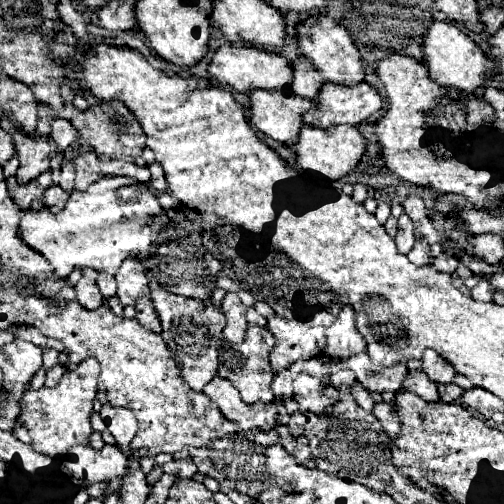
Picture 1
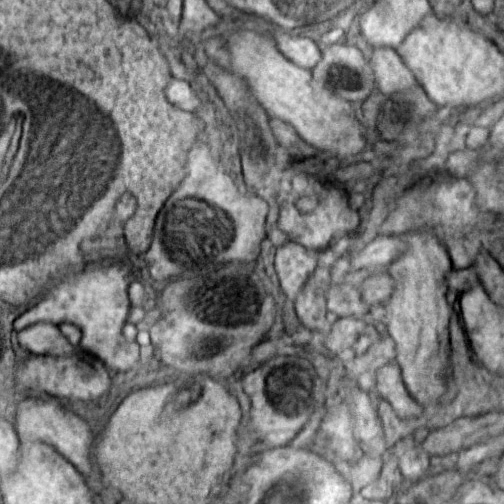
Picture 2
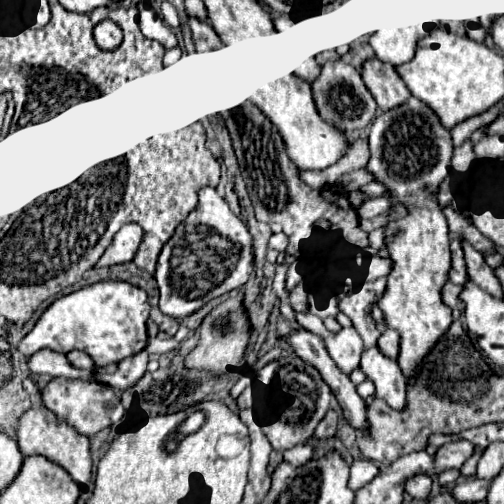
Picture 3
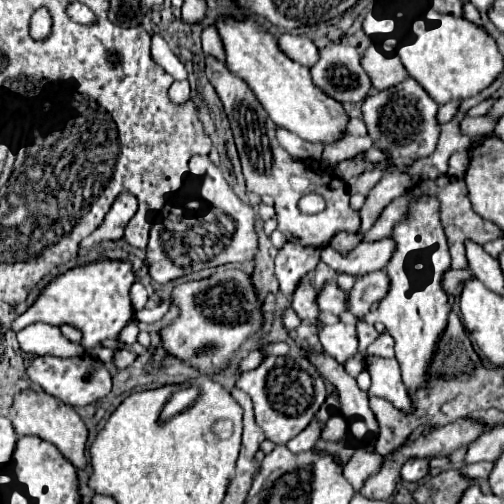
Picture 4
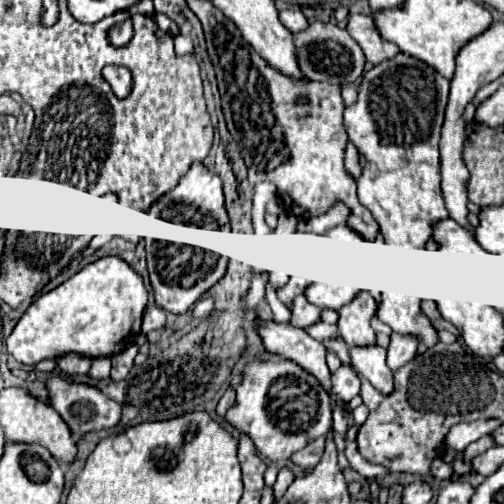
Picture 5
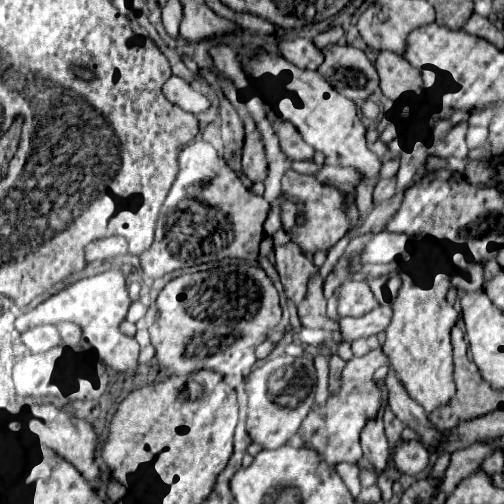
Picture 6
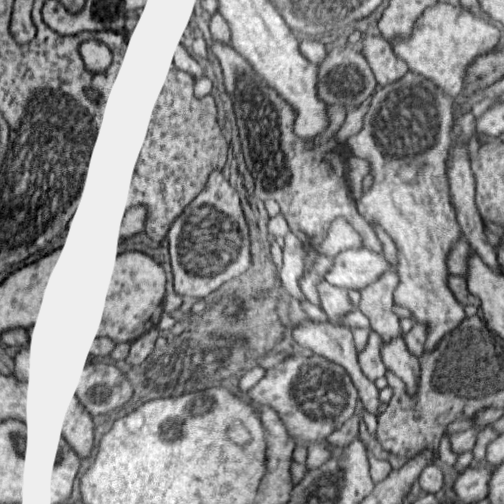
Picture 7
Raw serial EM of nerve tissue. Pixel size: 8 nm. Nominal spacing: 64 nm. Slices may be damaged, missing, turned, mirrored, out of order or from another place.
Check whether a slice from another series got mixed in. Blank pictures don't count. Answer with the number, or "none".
1

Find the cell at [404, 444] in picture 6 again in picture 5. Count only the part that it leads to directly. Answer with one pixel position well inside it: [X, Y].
[417, 496]

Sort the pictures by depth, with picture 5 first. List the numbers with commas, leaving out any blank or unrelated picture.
5, 7, 3, 4, 2, 6

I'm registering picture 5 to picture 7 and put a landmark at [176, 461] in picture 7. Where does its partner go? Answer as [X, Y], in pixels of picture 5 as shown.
[168, 486]

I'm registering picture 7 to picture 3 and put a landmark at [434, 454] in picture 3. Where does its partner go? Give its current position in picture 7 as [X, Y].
[443, 443]

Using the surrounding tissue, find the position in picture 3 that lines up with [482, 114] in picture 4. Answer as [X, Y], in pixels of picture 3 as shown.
[490, 140]

